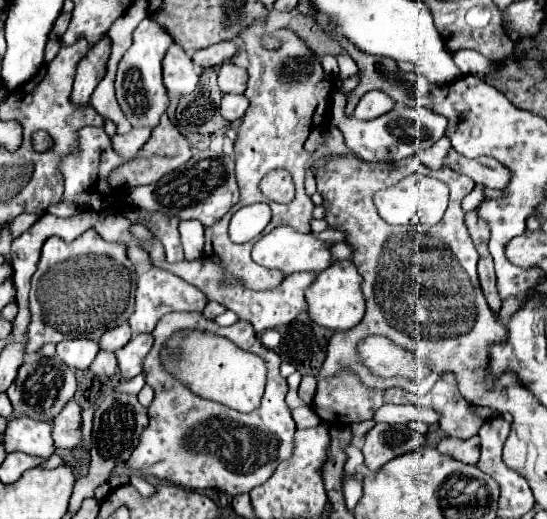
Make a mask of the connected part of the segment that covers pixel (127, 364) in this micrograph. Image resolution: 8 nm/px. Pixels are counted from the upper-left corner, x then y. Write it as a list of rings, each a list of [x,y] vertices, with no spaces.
[[[138,334],[138,336],[134,336],[124,348],[116,350],[118,368],[120,368],[120,374],[122,374],[124,378],[134,378],[136,374],[142,372],[144,358],[146,358],[146,354],[150,352],[152,342],[154,342],[152,334]]]

